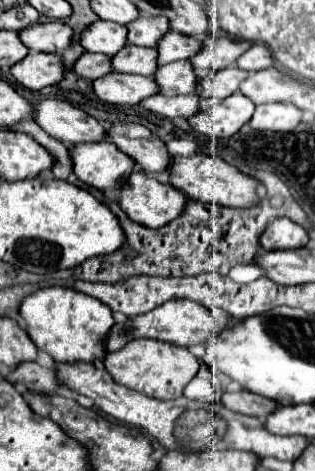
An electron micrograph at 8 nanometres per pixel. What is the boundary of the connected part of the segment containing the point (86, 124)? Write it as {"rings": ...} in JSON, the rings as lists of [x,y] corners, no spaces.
{"rings":[[[46,98],[36,104],[34,120],[54,138],[64,144],[102,142],[108,138],[108,128],[94,116],[74,108],[68,102]]]}

